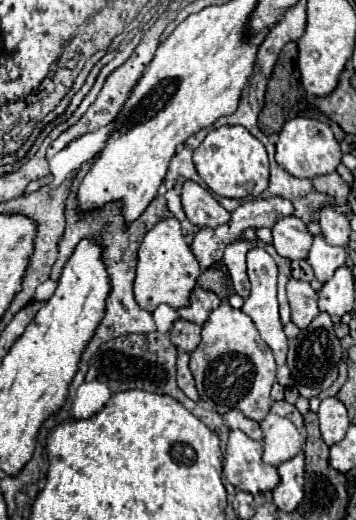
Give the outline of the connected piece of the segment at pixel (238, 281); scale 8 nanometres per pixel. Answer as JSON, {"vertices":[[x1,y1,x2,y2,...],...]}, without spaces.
{"vertices":[[241,238,233,244,229,244,225,250,225,256,223,256,223,262,231,274,233,288,241,298,249,296,249,278,247,278,247,266,245,266,245,256,249,250,251,250,251,242,245,242]]}

